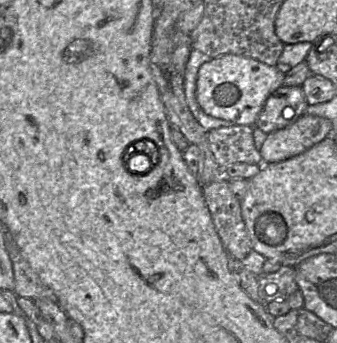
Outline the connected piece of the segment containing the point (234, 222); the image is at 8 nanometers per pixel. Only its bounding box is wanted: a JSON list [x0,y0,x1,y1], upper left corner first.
[203,178,253,260]

